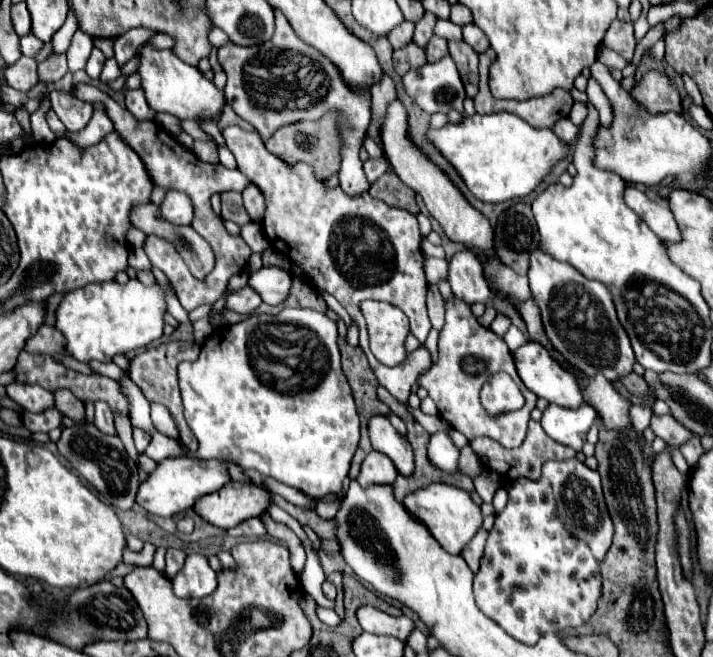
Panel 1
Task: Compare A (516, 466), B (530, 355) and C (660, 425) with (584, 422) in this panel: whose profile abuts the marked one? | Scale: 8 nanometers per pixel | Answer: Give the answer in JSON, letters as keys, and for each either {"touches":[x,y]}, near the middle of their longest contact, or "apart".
{"A":{"touches":[555,440]},"B":{"touches":[567,407]},"C":"apart"}

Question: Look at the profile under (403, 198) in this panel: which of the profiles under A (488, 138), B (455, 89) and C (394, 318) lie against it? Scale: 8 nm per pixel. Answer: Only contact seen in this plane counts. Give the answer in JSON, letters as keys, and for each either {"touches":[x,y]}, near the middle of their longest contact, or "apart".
{"A":"apart","B":"apart","C":"apart"}

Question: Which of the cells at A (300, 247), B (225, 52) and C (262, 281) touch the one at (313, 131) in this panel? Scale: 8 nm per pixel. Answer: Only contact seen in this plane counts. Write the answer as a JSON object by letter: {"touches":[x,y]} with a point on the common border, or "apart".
{"A":{"touches":[293,163]},"B":{"touches":[293,122]},"C":"apart"}

